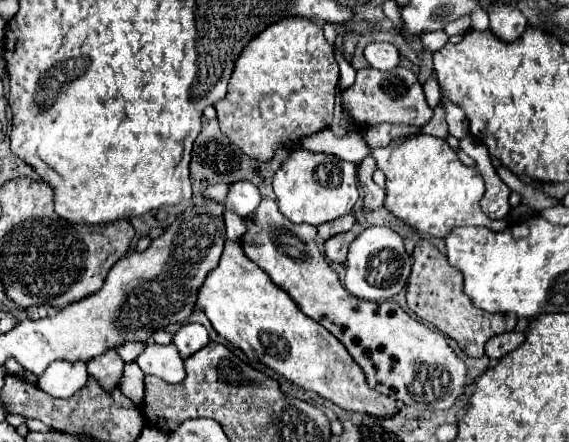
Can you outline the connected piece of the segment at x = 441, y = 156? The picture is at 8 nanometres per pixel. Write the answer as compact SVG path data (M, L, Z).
M419 133L395 139L389 147L373 149L371 155L387 179L385 209L421 235L443 239L451 229L465 225L489 227L493 231L503 231L510 226L509 216L491 220L481 211L479 201L485 191L483 177L475 167L463 165L445 139Z

